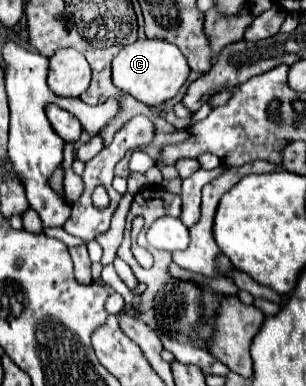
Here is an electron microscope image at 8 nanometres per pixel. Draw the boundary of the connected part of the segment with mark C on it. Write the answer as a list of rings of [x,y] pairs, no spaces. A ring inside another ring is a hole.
[[[136,40],[134,44],[124,46],[112,60],[112,80],[116,88],[132,94],[136,100],[148,106],[158,106],[174,98],[182,84],[188,80],[188,74],[190,66],[186,64],[182,52],[174,44],[164,40]]]

